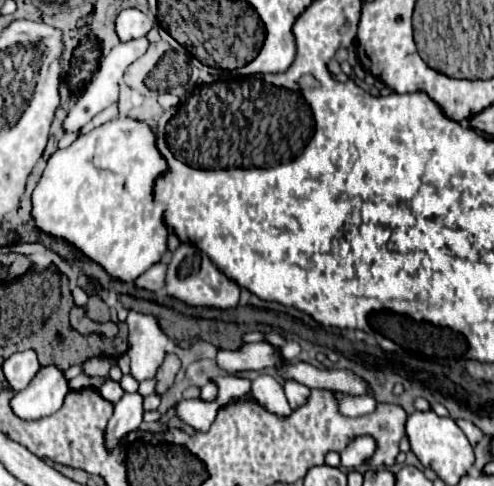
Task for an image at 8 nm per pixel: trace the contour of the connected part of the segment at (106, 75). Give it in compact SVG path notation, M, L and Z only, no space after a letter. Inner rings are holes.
M139 38L139 40L129 40L129 42L121 42L119 46L115 46L107 58L103 58L97 74L93 76L93 80L85 86L83 94L79 96L79 100L75 102L75 106L69 110L67 118L63 120L63 130L65 132L77 132L79 128L83 128L93 116L97 116L99 112L103 112L107 106L111 106L117 98L119 98L119 82L123 80L123 74L127 70L129 64L133 64L139 56L145 54L149 42L147 38Z

